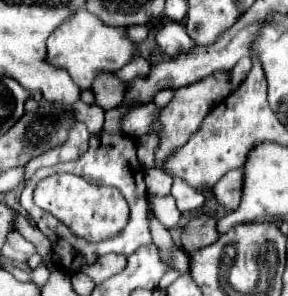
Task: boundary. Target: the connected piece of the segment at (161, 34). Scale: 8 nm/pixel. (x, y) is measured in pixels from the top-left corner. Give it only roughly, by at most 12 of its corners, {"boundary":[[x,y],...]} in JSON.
{"boundary":[[177,21],[155,33],[159,49],[171,57],[195,45]]}

